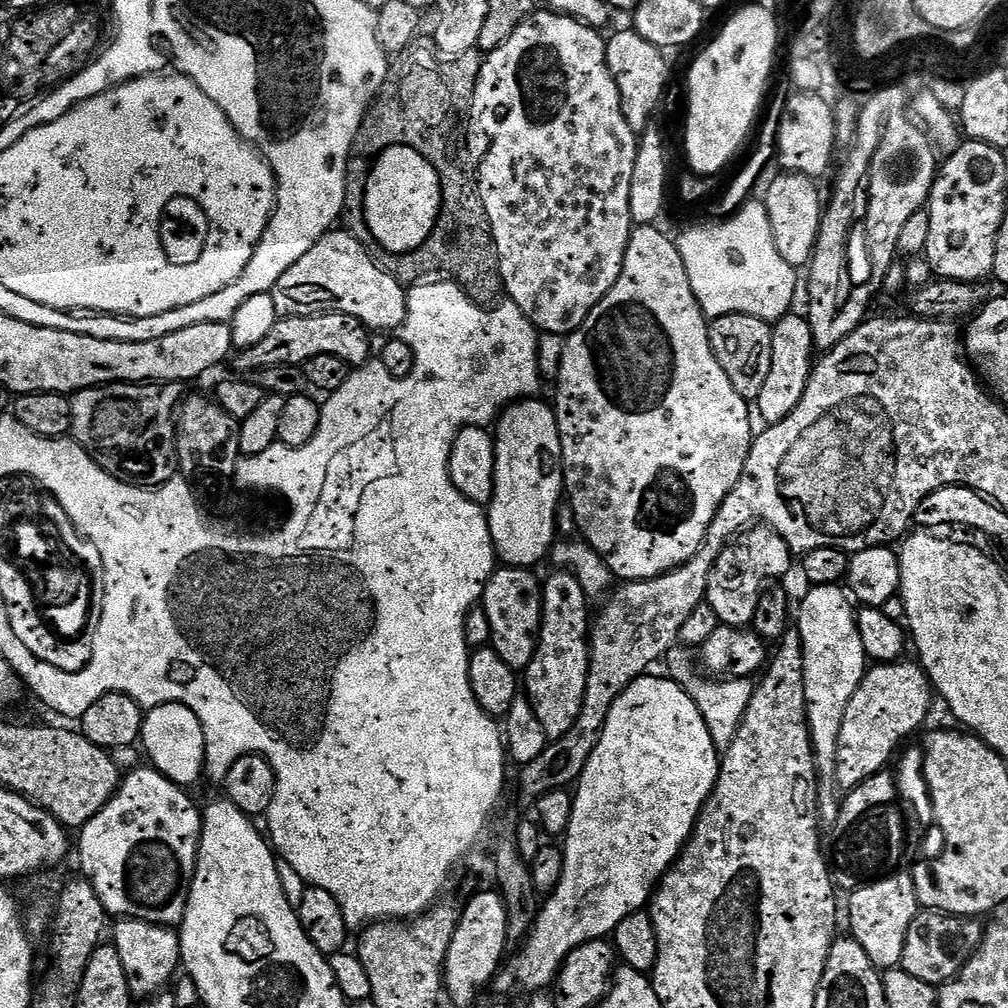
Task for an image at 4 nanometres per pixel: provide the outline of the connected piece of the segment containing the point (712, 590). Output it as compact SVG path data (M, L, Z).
M753 526L740 533L731 544L725 546L722 554L716 559L714 570L708 576L707 607L712 607L712 612L719 623L728 624L731 628L747 629L753 623L755 611L758 610L760 593L769 587L770 582L776 582L779 576L784 576L792 568L794 553L786 546L781 546L780 533L767 526Z

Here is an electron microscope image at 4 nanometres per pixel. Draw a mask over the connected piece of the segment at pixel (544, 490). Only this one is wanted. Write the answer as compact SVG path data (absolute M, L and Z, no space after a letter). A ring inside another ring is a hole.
M529 398L509 404L494 425L494 494L486 511L499 563L510 568L535 569L535 564L544 555L545 559L557 543L560 500L562 504L565 495L562 438L555 407L540 399Z

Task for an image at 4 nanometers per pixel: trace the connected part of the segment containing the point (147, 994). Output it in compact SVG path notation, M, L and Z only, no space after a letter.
M121 919L117 924L120 925L116 928L114 943L118 950L118 959L126 970L126 986L130 986L133 998L147 1002L156 993L165 991L181 971L180 937L177 929L141 920Z

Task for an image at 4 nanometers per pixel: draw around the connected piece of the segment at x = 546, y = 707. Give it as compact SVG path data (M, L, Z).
M556 570L553 573L542 584L544 609L540 641L536 643L536 653L530 666L522 672L523 691L534 706L534 714L538 714L538 722L542 722L542 730L546 730L549 741L562 738L574 726L582 710L590 670L590 597L582 590L582 582L570 570Z

